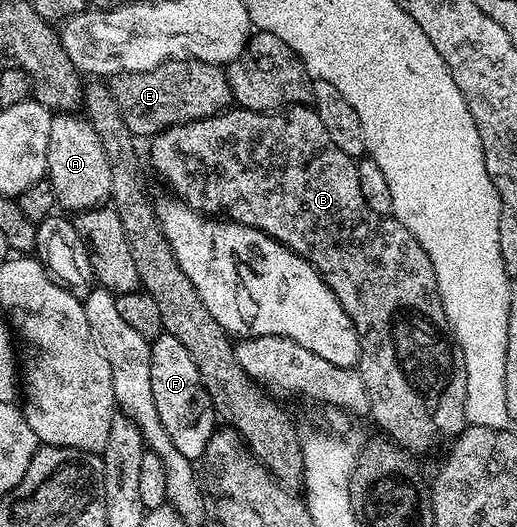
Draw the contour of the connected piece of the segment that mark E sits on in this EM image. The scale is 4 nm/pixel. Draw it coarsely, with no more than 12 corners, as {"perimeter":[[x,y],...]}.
{"perimeter":[[173,58],[115,74],[109,87],[135,136],[222,114],[226,69]]}

